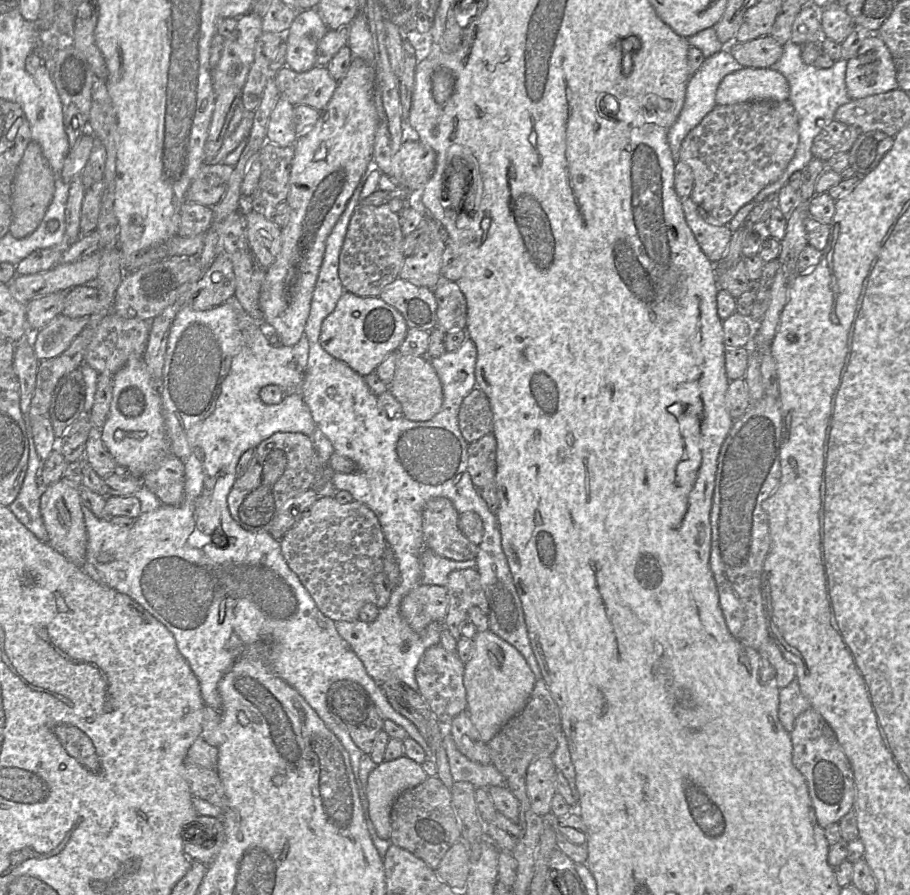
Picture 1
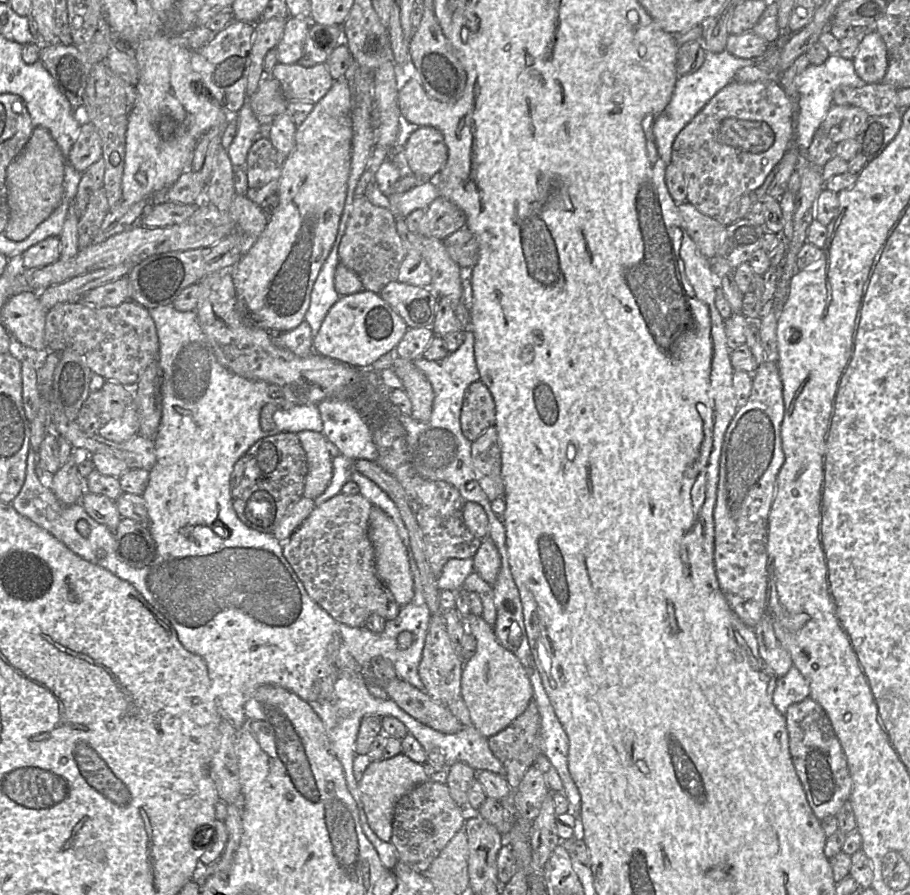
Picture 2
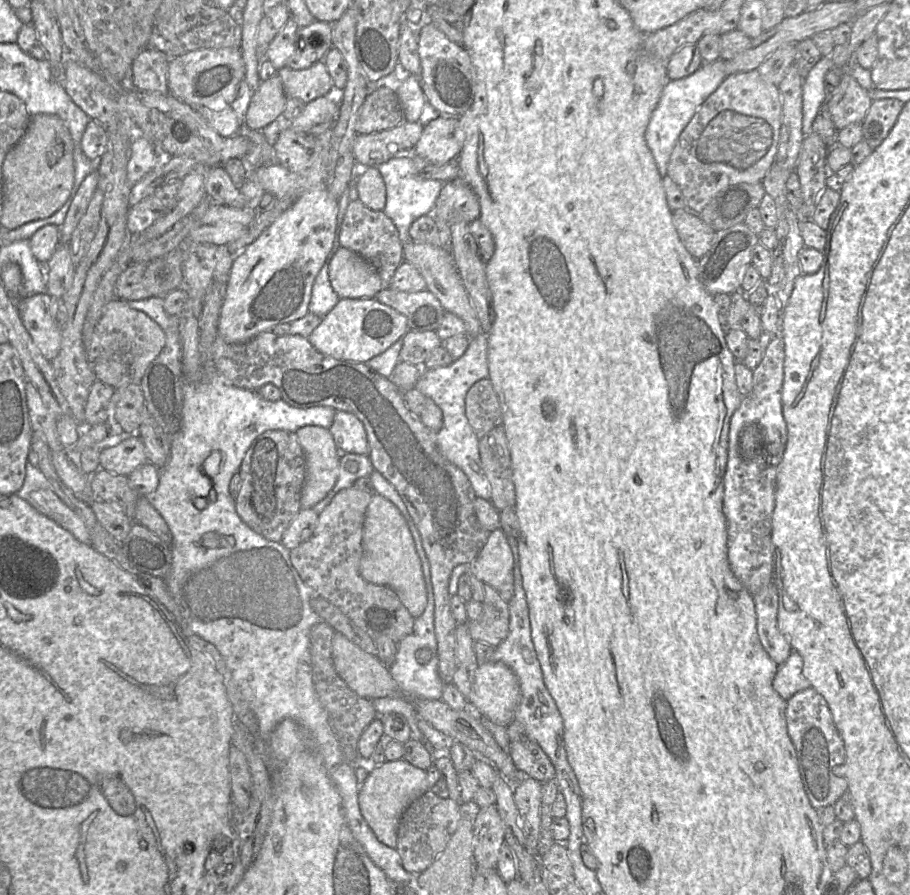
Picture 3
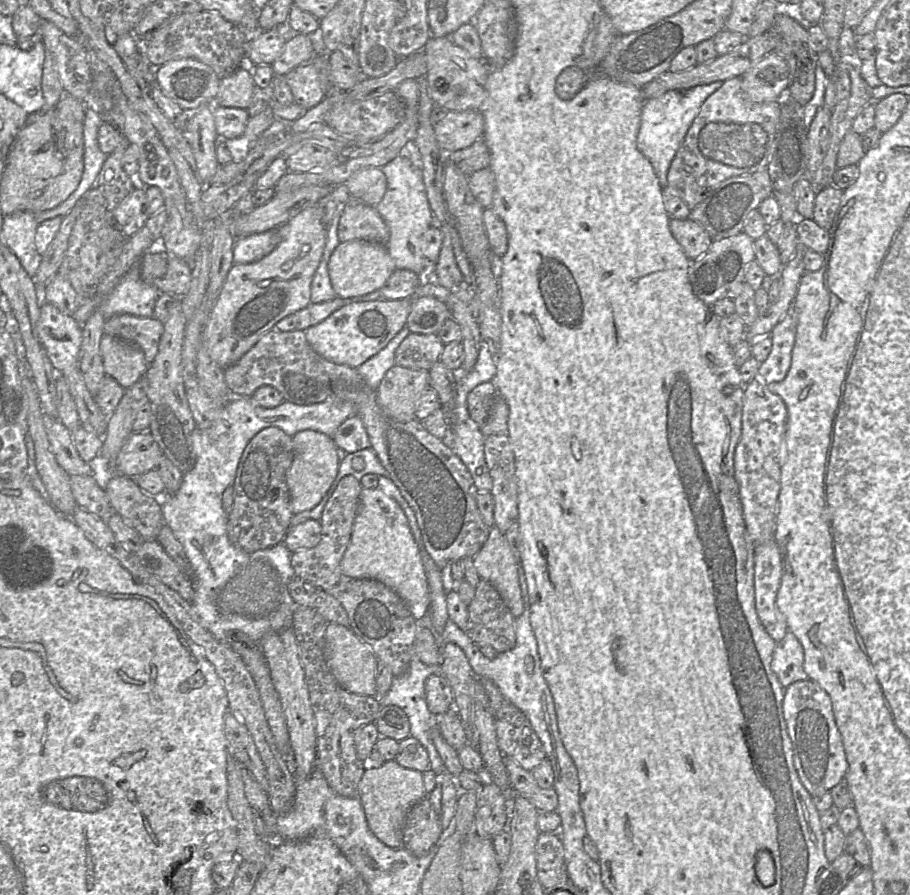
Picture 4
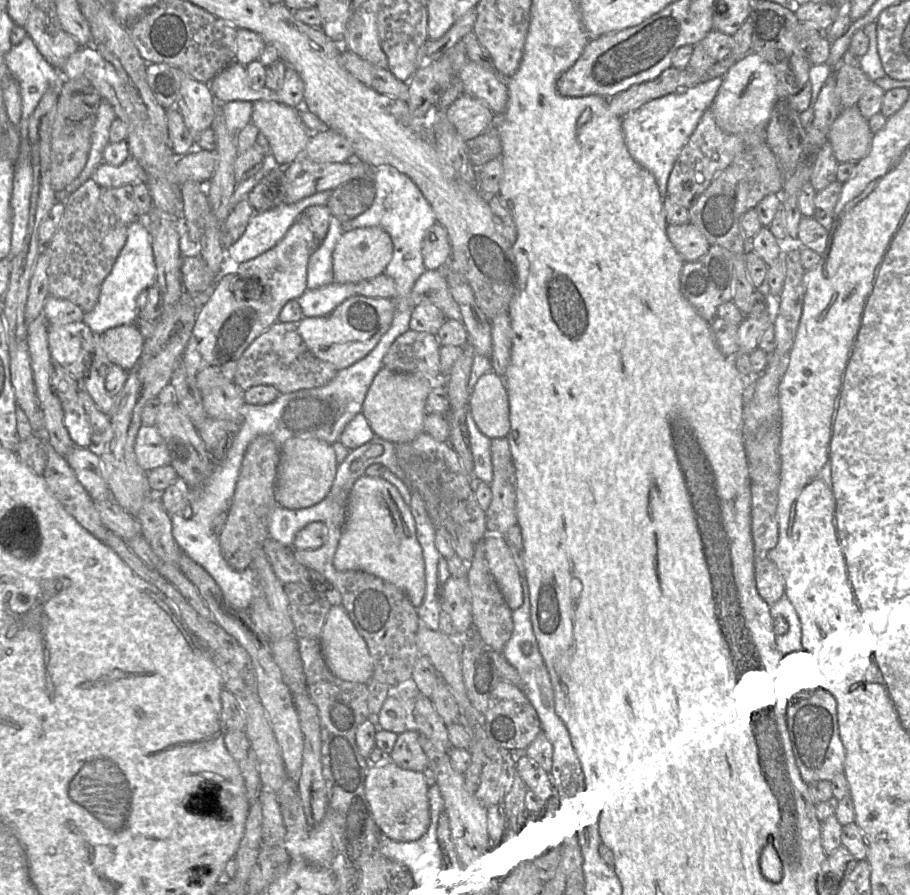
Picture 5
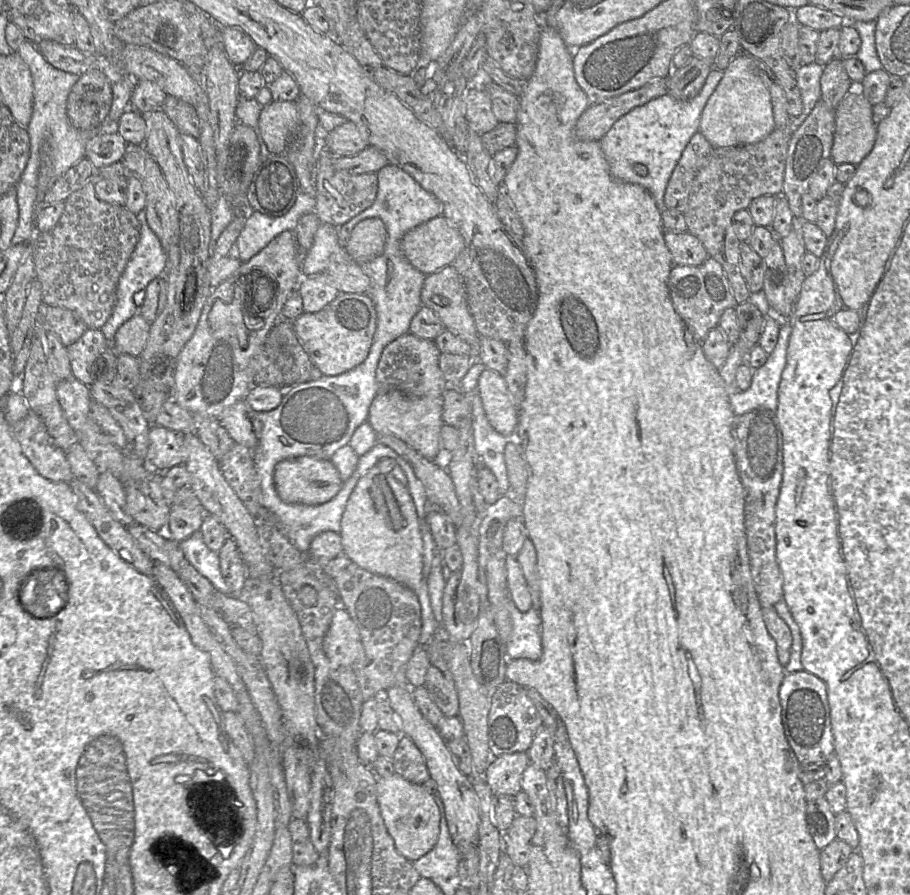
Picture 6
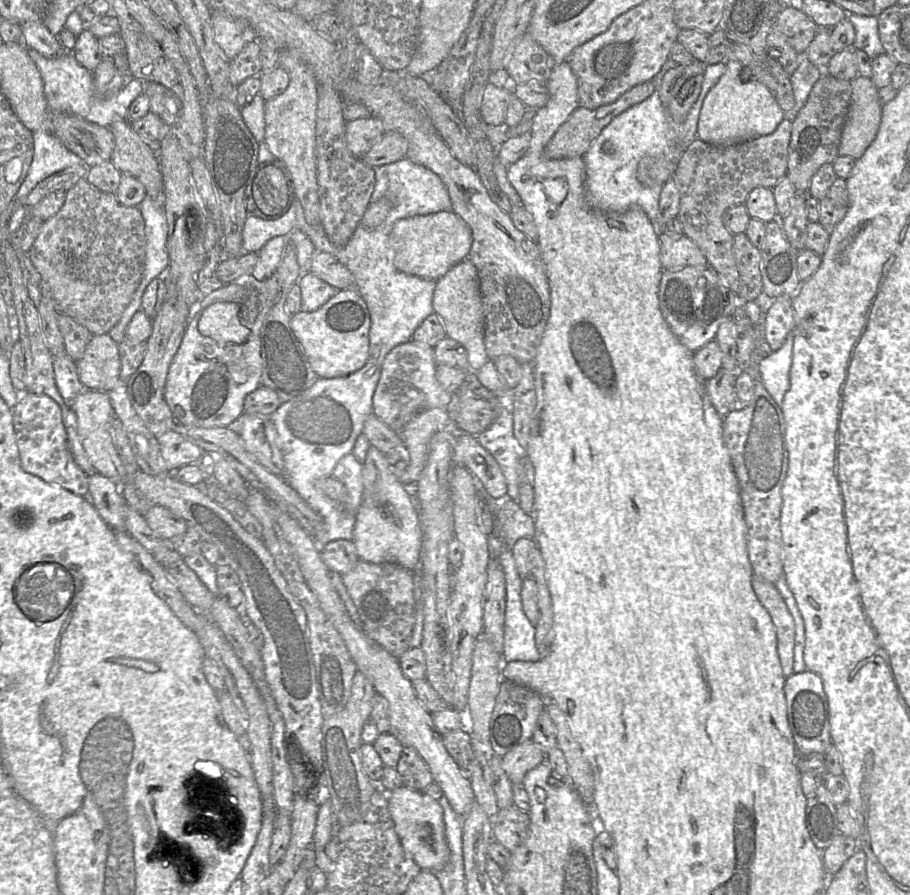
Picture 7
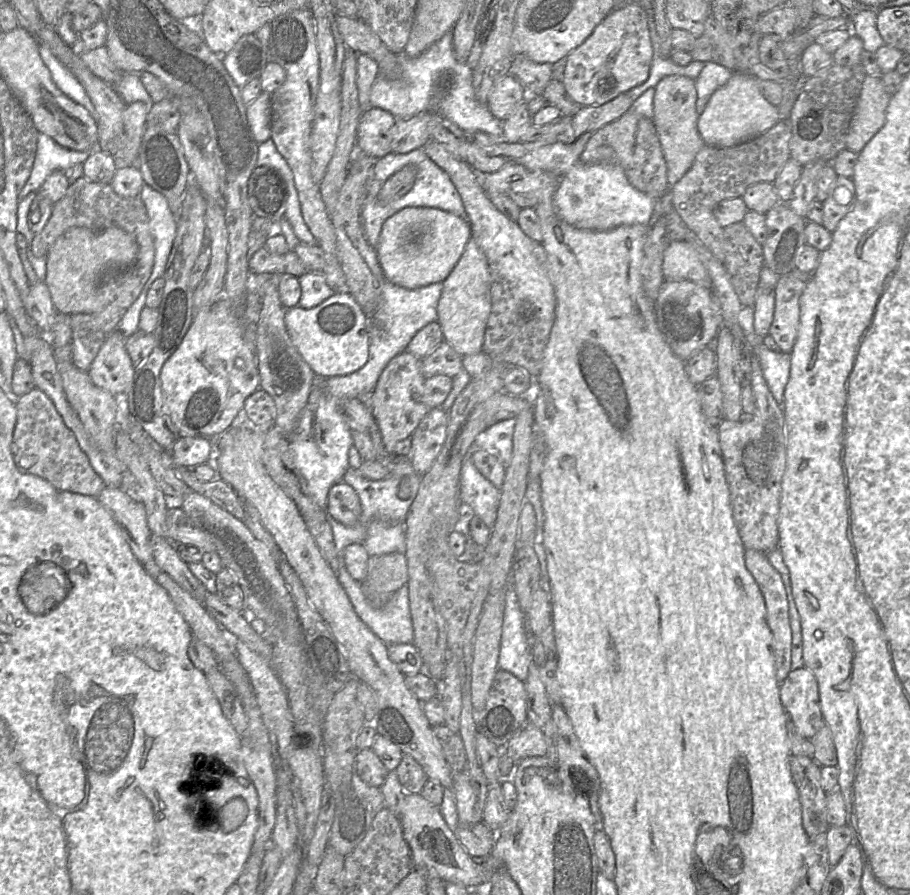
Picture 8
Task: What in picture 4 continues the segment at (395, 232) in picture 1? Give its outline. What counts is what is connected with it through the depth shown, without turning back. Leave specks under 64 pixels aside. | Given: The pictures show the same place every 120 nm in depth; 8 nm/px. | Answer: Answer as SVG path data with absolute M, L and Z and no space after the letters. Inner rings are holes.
M352 198L341 207L341 211L338 225L340 243L362 239L386 245L389 228L374 206Z

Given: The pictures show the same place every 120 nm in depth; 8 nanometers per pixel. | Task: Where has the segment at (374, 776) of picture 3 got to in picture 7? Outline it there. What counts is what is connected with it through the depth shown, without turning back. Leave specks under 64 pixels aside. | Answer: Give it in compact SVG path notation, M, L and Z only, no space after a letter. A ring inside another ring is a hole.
M405 786L386 794L395 831L404 850L412 856L421 870L431 872L443 870L449 861L450 851L445 837L443 810L438 801Z

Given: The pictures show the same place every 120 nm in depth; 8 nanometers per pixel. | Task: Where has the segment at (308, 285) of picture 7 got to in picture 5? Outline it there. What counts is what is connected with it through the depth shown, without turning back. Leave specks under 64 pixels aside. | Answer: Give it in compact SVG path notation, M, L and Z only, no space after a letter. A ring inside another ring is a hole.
M332 282L316 289L307 289L298 301L303 317L317 317L329 314L353 295L357 295L356 284Z

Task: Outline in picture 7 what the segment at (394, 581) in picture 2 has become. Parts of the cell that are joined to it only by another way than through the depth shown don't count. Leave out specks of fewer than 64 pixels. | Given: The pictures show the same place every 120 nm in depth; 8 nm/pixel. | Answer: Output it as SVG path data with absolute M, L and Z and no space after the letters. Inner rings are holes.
M371 445L362 464L362 478L363 495L352 539L359 559L371 563L394 562L416 572L423 539L417 507L391 472L385 454Z

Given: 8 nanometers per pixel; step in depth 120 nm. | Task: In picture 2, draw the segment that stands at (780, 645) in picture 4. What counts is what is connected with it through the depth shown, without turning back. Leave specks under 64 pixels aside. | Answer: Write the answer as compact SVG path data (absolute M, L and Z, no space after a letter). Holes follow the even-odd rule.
M792 666L784 676L778 677L773 703L783 716L791 705L809 697L808 682L796 667Z

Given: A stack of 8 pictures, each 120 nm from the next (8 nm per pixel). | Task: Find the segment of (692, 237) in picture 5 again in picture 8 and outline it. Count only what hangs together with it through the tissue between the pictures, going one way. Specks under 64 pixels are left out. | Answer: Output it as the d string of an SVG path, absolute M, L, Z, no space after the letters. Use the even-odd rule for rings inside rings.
M685 241L668 243L663 256L664 281L691 281L711 289L712 282L697 252Z

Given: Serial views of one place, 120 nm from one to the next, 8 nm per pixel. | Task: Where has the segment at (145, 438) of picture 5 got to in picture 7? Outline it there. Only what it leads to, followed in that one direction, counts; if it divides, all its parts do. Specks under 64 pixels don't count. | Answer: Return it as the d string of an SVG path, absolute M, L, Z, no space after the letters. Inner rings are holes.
M168 431L158 438L161 456L168 474L184 465L197 463L205 453L196 444L176 431Z

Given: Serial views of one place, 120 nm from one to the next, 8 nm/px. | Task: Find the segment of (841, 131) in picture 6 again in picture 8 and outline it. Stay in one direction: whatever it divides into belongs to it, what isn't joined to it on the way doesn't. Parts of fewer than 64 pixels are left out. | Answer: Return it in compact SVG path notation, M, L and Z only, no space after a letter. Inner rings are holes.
M866 75L846 135L846 149L860 153L883 127L890 98L881 76Z

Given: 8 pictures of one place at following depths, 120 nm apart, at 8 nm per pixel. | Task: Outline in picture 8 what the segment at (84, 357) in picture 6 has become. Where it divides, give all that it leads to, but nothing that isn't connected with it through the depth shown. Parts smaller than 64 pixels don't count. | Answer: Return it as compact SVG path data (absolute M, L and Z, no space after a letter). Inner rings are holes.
M119 331L106 335L87 370L92 382L113 396L126 391L135 372L122 336Z

